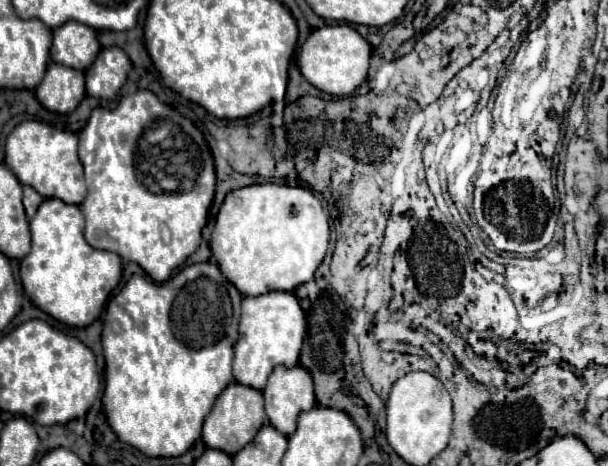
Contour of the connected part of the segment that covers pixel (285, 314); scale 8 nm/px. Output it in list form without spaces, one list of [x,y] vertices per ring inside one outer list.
[[[269,291],[257,297],[243,297],[239,339],[235,343],[233,377],[237,383],[263,389],[269,373],[277,365],[293,367],[299,363],[299,351],[305,337],[305,315],[291,291]]]

